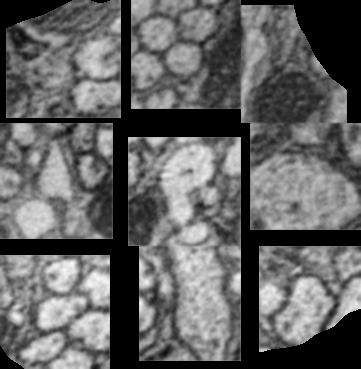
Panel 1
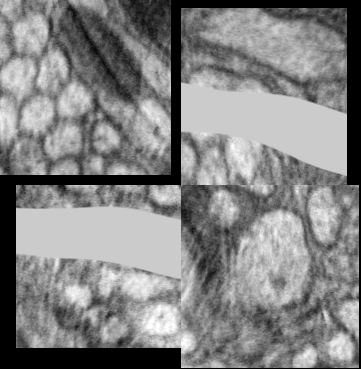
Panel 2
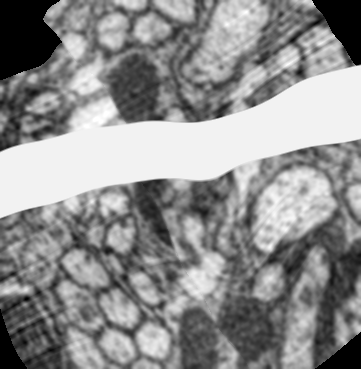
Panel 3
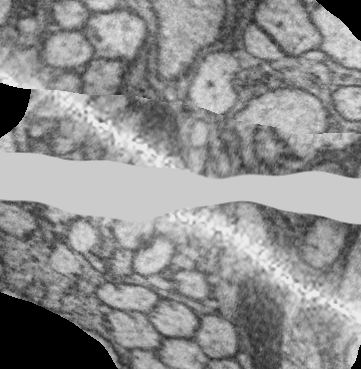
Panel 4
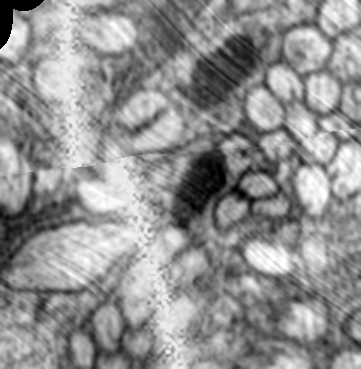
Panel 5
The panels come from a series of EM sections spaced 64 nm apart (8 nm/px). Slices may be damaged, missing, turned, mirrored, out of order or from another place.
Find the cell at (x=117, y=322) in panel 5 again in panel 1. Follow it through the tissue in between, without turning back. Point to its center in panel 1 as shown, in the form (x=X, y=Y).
(x=72, y=363)

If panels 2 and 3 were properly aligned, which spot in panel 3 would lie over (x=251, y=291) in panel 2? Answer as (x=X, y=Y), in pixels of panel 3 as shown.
(x=260, y=209)

